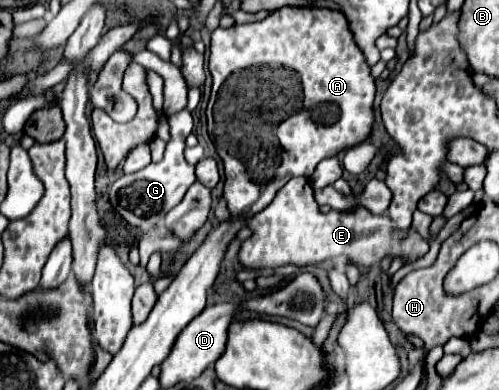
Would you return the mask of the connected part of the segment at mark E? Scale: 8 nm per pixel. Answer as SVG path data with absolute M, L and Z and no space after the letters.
M308 178L289 180L273 198L273 202L249 220L249 228L253 236L243 242L239 260L245 268L261 270L261 268L281 268L287 264L307 266L319 264L337 256L345 256L353 264L363 268L375 266L375 262L391 256L403 258L405 262L415 262L429 251L430 245L423 240L417 230L411 226L409 232L401 232L395 228L389 216L373 216L365 208L355 208L351 212L331 210L327 214L319 212L313 188Z

